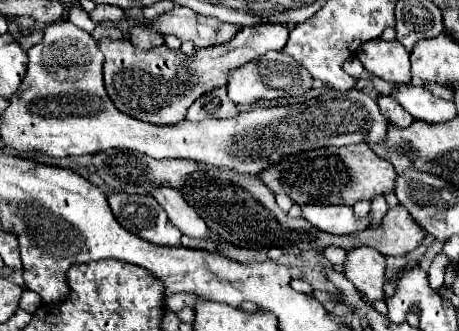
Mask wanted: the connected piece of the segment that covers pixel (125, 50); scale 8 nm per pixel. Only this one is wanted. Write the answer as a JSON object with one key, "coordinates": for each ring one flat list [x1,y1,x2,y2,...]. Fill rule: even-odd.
{"coordinates":[[253,25,253,27,239,27,237,37,227,43,195,49,193,55,185,55,183,51,169,49,161,45,157,49,141,51,131,41,125,39,99,39,99,49,105,55,103,75,105,87,109,97,113,99,115,107,131,117,137,117,147,123,159,125,173,125,185,119,187,109,195,99,201,95,227,85,229,73,239,65,245,65,267,51,281,51,287,43,289,27,285,25]]}

